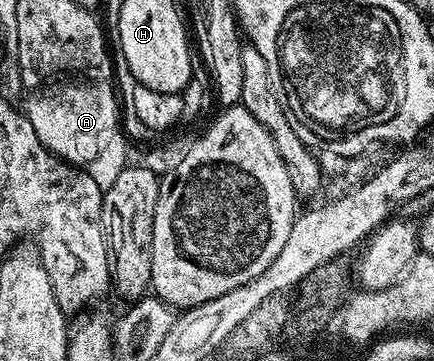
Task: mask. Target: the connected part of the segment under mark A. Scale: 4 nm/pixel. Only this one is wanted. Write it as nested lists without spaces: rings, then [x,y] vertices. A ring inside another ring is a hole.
[[[63,83],[47,85],[36,90],[27,99],[25,114],[33,125],[37,137],[41,137],[41,145],[45,145],[59,159],[76,165],[88,165],[104,148],[106,141],[114,131],[120,130],[119,103],[115,100],[115,91],[107,83]]]

